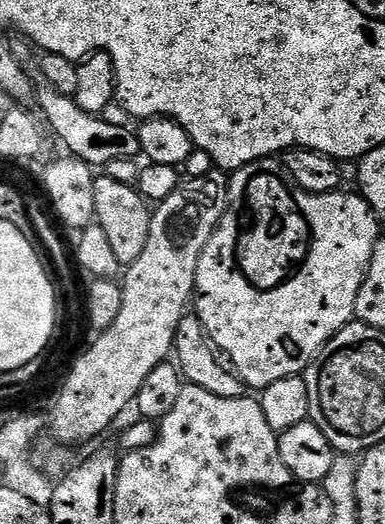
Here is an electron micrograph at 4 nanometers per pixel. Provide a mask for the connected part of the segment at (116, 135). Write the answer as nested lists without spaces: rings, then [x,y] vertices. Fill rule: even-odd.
[[[41,81],[41,84],[39,84],[38,87],[36,84],[35,99],[36,95],[37,95],[37,103],[39,106],[41,106],[42,112],[40,111],[40,114],[43,116],[43,119],[44,119],[43,114],[45,114],[46,120],[44,119],[44,122],[47,124],[47,127],[48,127],[47,122],[49,122],[50,129],[53,130],[54,133],[57,134],[59,138],[61,138],[62,145],[66,147],[66,149],[64,150],[68,152],[70,156],[75,156],[78,159],[82,159],[83,162],[88,163],[89,166],[91,166],[94,169],[103,169],[107,165],[107,161],[117,161],[119,159],[137,159],[138,156],[141,155],[141,146],[139,145],[139,141],[137,140],[137,133],[132,126],[124,127],[123,125],[111,125],[110,122],[101,119],[100,115],[92,115],[91,113],[84,111],[84,109],[77,104],[77,100],[76,98],[74,98],[74,96],[64,95],[64,93],[62,93],[61,91],[57,91],[55,89],[55,85],[48,81]]]

